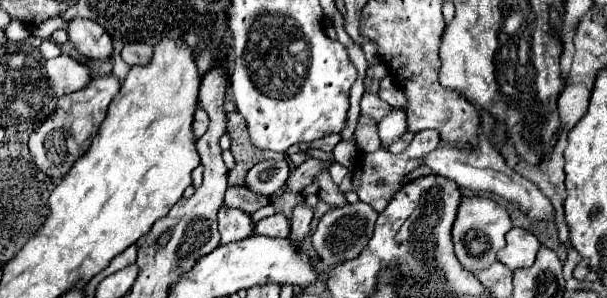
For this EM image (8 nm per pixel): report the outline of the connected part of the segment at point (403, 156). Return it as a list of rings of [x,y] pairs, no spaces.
[[[425,129],[425,131],[415,133],[415,137],[413,137],[413,141],[407,145],[407,149],[401,151],[401,153],[397,153],[397,155],[391,153],[391,151],[387,151],[387,149],[383,149],[383,147],[379,147],[379,149],[373,151],[373,153],[359,153],[357,159],[355,159],[355,169],[357,169],[357,173],[359,173],[359,187],[357,187],[359,199],[365,201],[365,203],[369,203],[377,213],[381,213],[381,211],[389,205],[389,201],[395,197],[395,193],[397,193],[401,187],[407,185],[405,177],[407,177],[411,171],[415,171],[419,165],[423,165],[425,157],[427,157],[433,149],[437,149],[439,143],[441,143],[441,141],[439,141],[439,133],[437,133],[435,129]]]

